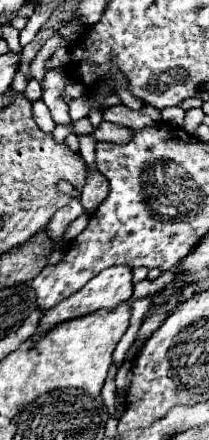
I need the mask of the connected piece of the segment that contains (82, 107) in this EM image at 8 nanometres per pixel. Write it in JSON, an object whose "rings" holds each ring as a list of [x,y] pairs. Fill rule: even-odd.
{"rings":[[[77,99],[77,101],[73,101],[73,103],[69,105],[69,113],[71,113],[71,119],[73,119],[73,121],[77,121],[77,119],[81,119],[81,117],[87,117],[87,115],[89,115],[89,103]]]}

